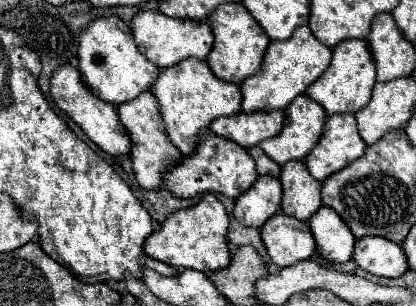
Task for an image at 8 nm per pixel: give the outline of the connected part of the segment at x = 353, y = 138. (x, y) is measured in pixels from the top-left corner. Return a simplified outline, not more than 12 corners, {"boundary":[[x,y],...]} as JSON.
{"boundary":[[333,114],[305,158],[313,178],[361,158],[353,114]]}

